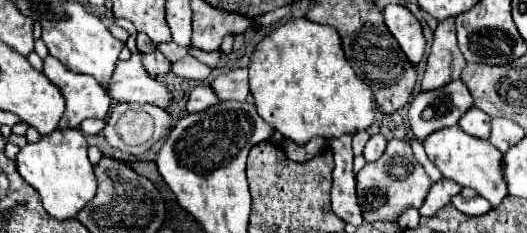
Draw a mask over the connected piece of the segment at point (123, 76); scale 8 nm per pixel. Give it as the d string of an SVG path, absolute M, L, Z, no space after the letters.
M115 19L115 23L130 33L127 41L132 57L128 61L116 63L116 73L112 85L108 85L108 95L114 101L134 101L134 103L152 103L162 109L168 109L174 103L174 95L168 83L154 79L142 65L142 53L138 51L136 38L138 31L125 19Z

